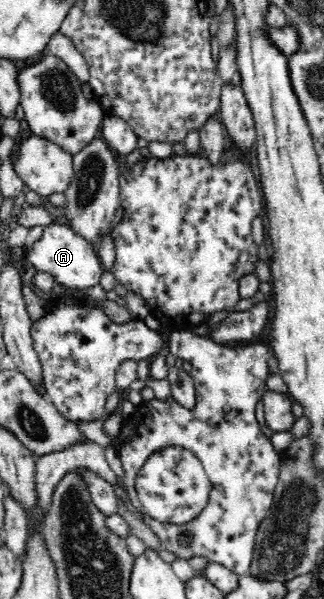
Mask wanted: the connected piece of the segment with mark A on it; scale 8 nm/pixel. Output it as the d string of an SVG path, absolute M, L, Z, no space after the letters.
M67 224L45 226L41 237L31 245L30 251L26 251L26 259L37 271L49 273L56 285L79 291L99 284L103 271L95 246Z

